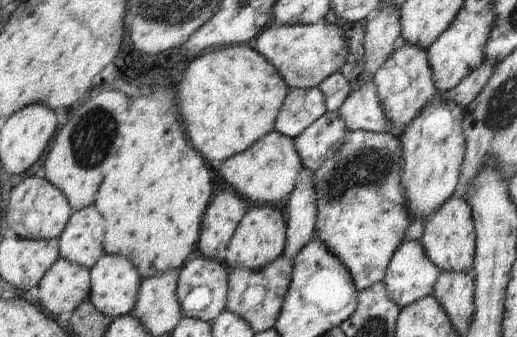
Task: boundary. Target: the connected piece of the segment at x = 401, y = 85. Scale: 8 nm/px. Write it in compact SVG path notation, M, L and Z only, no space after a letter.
M398 43L396 50L391 52L387 62L373 74L371 79L375 84L377 96L387 118L395 124L391 128L397 128L395 132L398 135L438 92L433 83L433 72L429 65L427 52L415 44L401 43Z

